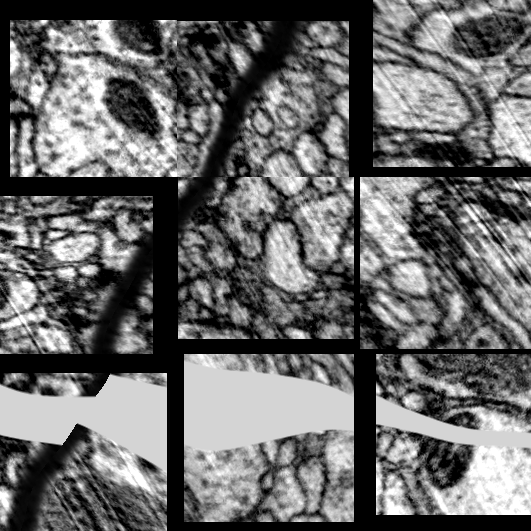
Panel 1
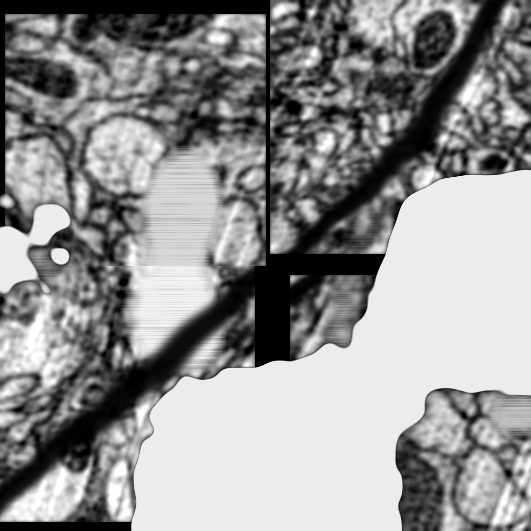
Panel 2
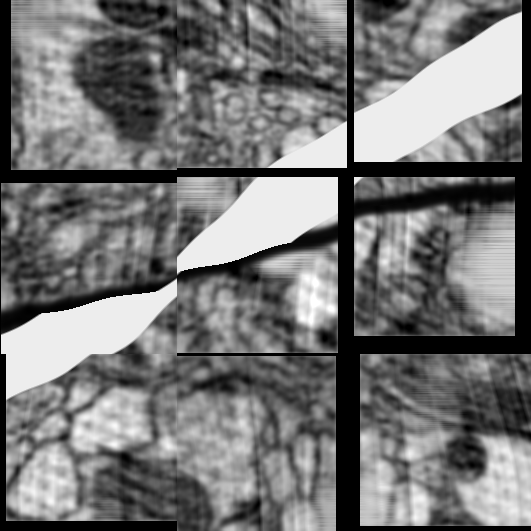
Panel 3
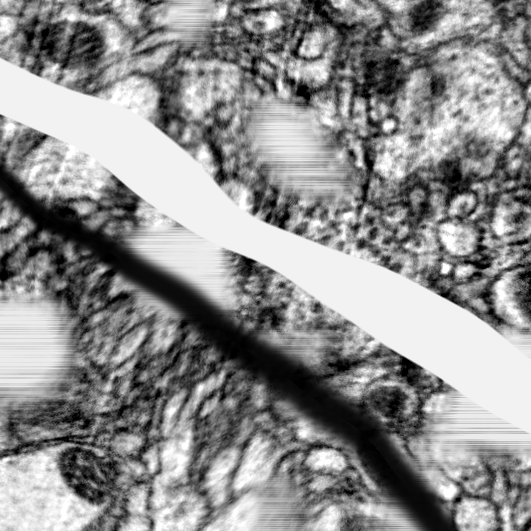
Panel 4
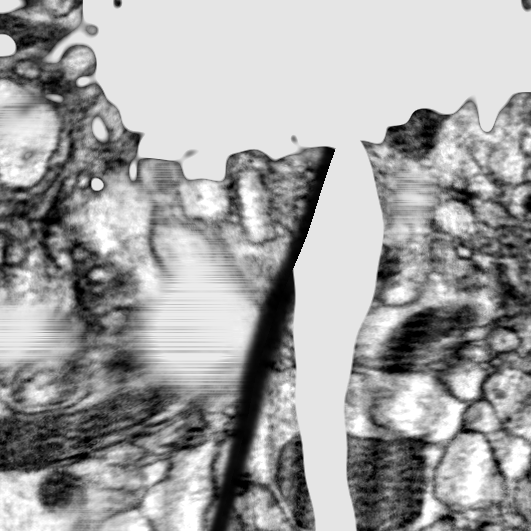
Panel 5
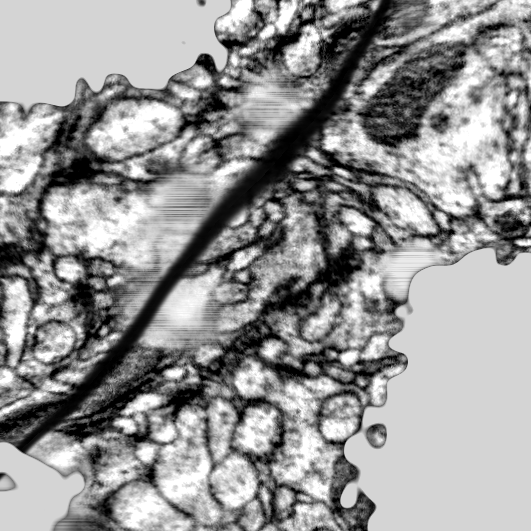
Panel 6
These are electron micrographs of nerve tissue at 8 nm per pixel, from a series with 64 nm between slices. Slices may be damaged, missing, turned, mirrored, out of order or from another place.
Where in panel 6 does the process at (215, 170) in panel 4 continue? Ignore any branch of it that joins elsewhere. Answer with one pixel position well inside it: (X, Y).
(200, 159)

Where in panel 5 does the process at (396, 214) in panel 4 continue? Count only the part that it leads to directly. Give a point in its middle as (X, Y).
(396, 234)

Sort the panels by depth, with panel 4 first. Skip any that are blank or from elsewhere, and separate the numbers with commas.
4, 1, 2, 3, 5, 6

